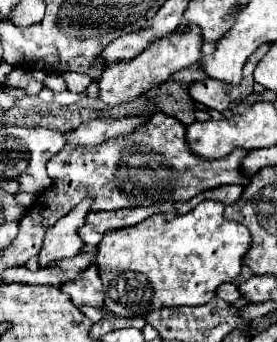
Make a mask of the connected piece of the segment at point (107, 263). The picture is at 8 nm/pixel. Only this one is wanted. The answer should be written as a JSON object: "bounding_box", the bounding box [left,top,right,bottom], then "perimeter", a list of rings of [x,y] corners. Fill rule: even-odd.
{"bounding_box":[95,200,251,316],"perimeter":[[[205,200],[189,214],[165,220],[165,214],[155,214],[133,228],[121,228],[107,232],[97,246],[95,264],[103,280],[105,308],[115,316],[141,316],[161,306],[199,306],[217,296],[217,288],[223,282],[233,282],[243,266],[243,256],[251,248],[249,230],[235,222],[225,220],[225,204],[217,200]]]}

